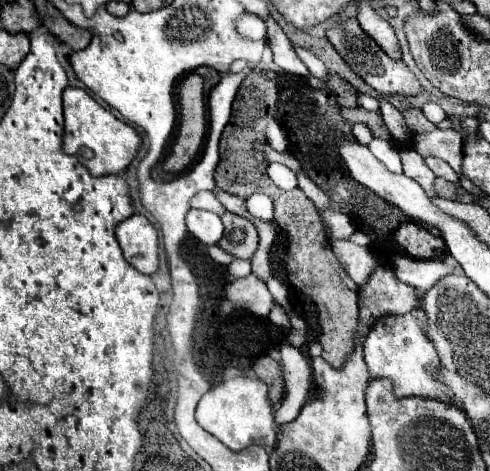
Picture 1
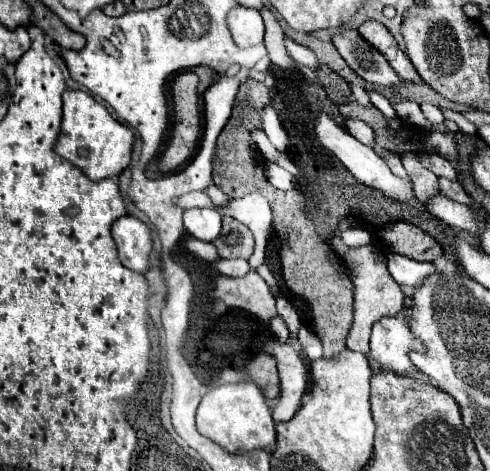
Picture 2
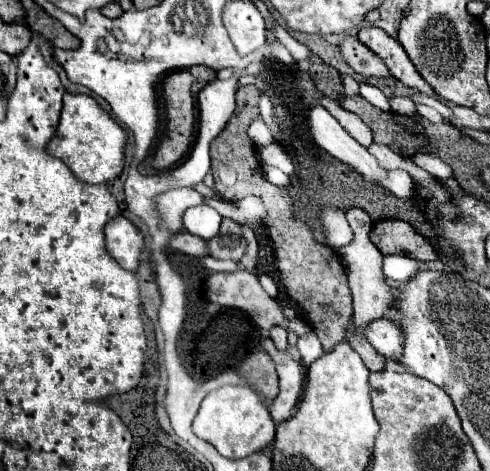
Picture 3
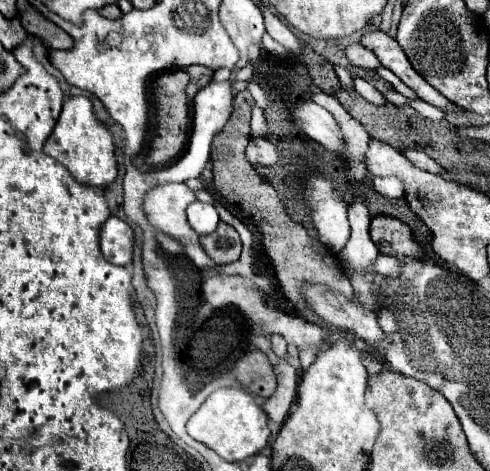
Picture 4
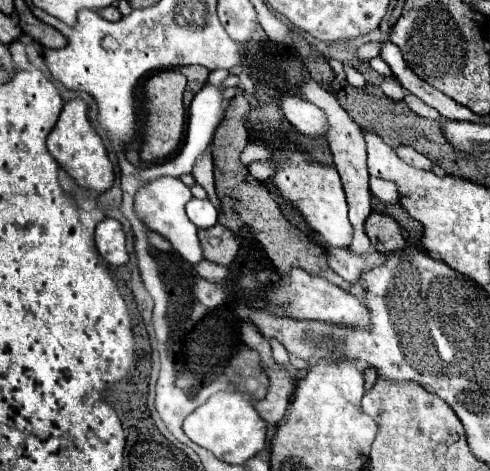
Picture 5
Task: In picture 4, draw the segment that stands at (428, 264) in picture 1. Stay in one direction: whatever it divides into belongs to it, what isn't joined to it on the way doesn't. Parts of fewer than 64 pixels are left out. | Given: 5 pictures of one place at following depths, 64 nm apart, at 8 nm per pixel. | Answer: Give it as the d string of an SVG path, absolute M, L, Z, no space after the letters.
M380 254L380 256L378 256L378 262L374 264L374 270L376 270L378 274L386 276L386 278L396 278L396 276L404 270L404 264L402 264L402 260L398 260L398 258Z

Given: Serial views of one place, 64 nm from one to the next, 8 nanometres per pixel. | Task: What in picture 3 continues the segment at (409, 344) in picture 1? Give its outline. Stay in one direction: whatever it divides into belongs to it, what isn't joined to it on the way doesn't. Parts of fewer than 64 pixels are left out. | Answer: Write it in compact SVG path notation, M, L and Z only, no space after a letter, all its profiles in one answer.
M380 318L374 320L372 324L366 326L366 338L368 342L374 346L374 350L384 356L386 360L394 360L398 362L404 350L404 332L402 328L388 320L388 318Z

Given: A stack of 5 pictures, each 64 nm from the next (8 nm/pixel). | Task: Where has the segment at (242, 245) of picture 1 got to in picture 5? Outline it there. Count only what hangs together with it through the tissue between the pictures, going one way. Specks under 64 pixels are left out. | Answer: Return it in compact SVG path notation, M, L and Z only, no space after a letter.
M216 224L216 228L210 228L210 230L200 230L198 238L204 248L206 260L216 262L216 264L226 264L226 266L236 262L236 256L240 250L240 240L224 224Z

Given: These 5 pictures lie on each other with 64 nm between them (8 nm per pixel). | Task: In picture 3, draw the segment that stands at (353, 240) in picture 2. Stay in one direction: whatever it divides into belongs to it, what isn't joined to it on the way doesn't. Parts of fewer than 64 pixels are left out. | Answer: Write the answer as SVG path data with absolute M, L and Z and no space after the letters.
M324 208L322 210L322 224L326 230L326 244L330 248L342 248L346 244L352 242L352 228L348 226L344 212L342 210L334 210L334 208Z

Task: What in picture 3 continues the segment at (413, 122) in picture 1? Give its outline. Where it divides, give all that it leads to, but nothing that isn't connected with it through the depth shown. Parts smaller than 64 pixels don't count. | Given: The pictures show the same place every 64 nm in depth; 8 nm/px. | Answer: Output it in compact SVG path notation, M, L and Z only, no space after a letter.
M390 98L390 106L392 106L392 110L394 112L398 112L398 114L404 114L404 116L418 116L420 118L420 114L418 114L418 110L416 110L416 104L410 100L410 98Z

